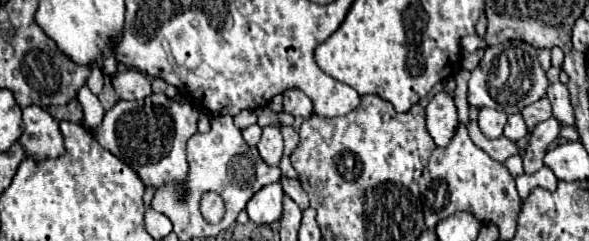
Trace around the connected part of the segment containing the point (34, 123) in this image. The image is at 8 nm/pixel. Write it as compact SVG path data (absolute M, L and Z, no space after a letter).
M27 106L23 110L23 122L25 128L19 144L23 144L27 158L43 162L65 154L59 120L55 120L47 110L43 110L41 106Z

